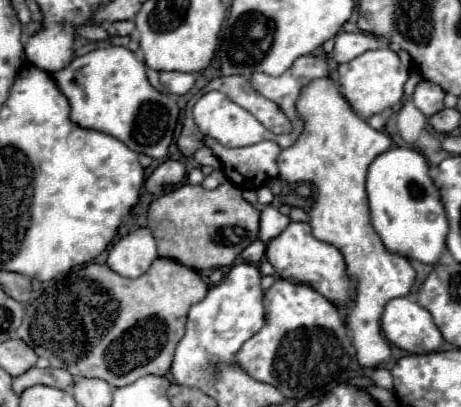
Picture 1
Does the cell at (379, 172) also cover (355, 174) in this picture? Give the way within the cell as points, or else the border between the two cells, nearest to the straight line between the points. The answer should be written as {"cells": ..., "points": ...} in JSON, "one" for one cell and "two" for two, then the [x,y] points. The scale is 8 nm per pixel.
{"cells":"two","points":[[394,145],[372,161],[366,177],[370,221],[376,233],[380,236],[385,250],[389,251]]}

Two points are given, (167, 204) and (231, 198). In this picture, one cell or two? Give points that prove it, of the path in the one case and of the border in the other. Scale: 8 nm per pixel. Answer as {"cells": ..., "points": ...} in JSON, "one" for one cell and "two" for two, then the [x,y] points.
{"cells":"one","points":[[199,210]]}

